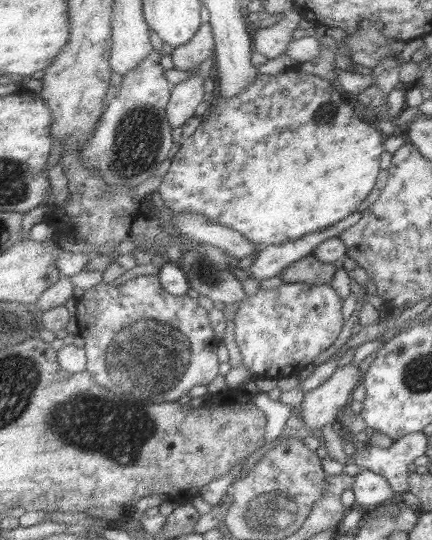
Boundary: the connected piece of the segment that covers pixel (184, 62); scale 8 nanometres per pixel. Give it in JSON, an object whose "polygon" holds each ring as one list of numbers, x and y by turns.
{"polygon":[[207,22,193,40,172,52,175,68,194,73,199,66,207,66,216,56,217,39,214,27]]}

